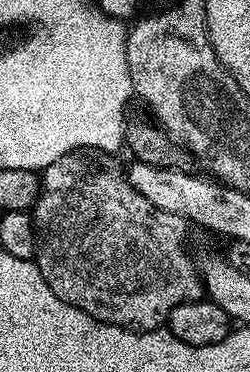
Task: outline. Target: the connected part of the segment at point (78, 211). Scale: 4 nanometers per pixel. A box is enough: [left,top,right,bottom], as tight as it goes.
[32,153,204,331]

